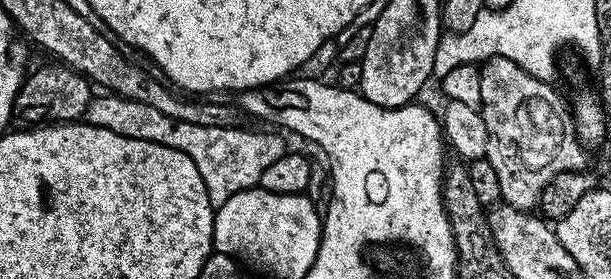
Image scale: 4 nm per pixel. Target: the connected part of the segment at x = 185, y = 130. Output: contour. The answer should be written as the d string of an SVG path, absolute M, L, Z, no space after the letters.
M114 94L92 95L85 120L93 126L101 126L101 130L125 134L125 138L141 138L145 142L157 142L189 154L205 182L205 190L214 209L220 208L226 200L233 198L233 194L256 187L265 170L285 153L278 131L251 132L250 127L197 126L193 122L169 118L169 114L161 114L161 110L156 110L145 102L133 102L129 98Z

